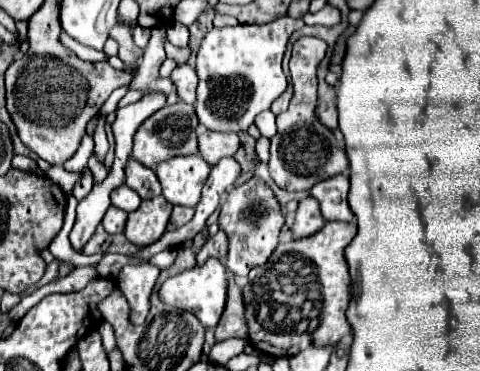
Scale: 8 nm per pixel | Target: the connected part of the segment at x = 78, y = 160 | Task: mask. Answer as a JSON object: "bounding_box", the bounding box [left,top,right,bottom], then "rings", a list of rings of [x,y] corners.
{"bounding_box":[65,135,93,173],"rings":[[[85,135],[83,141],[81,141],[81,145],[79,145],[79,149],[77,149],[77,153],[65,163],[65,169],[73,171],[73,173],[83,171],[87,167],[87,161],[89,161],[91,153],[93,153],[93,137]]]}

